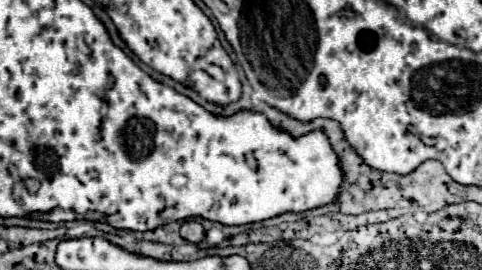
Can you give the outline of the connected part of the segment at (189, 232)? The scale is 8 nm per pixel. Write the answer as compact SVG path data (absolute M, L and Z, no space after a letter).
M186 221L180 229L180 235L190 241L190 243L202 243L206 239L206 233L204 233L204 227L196 221Z

